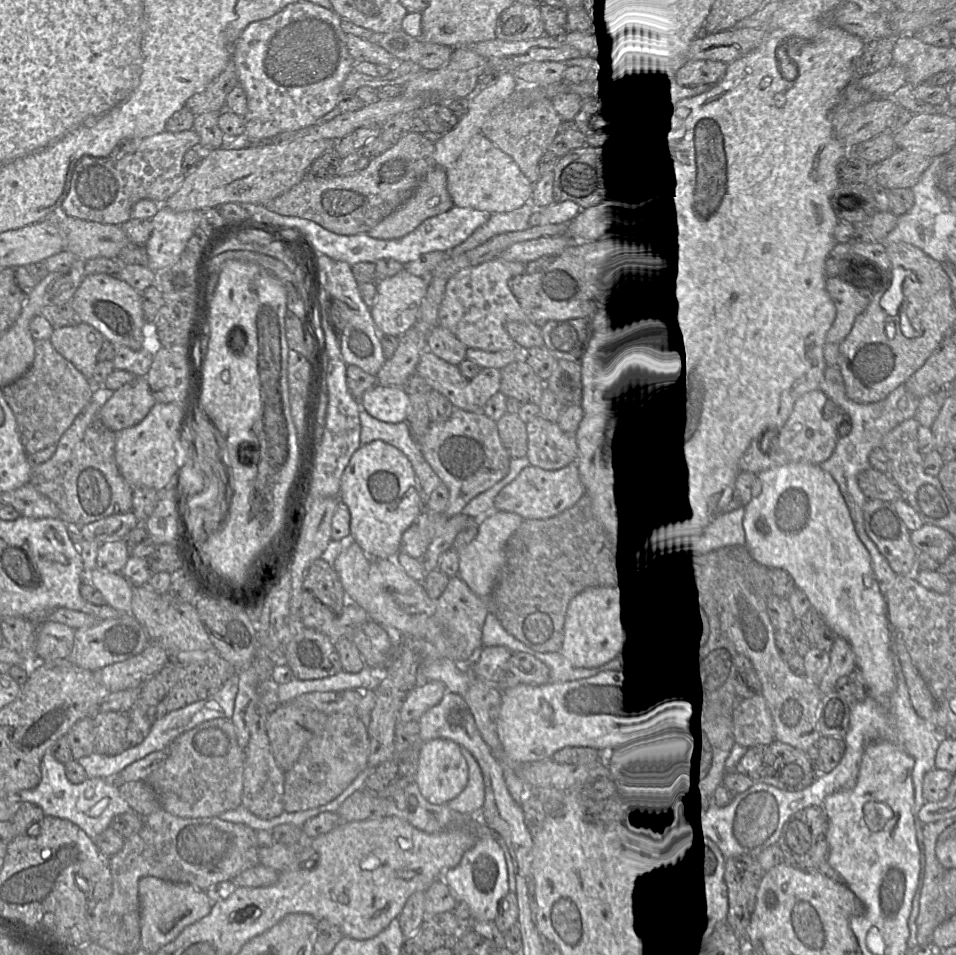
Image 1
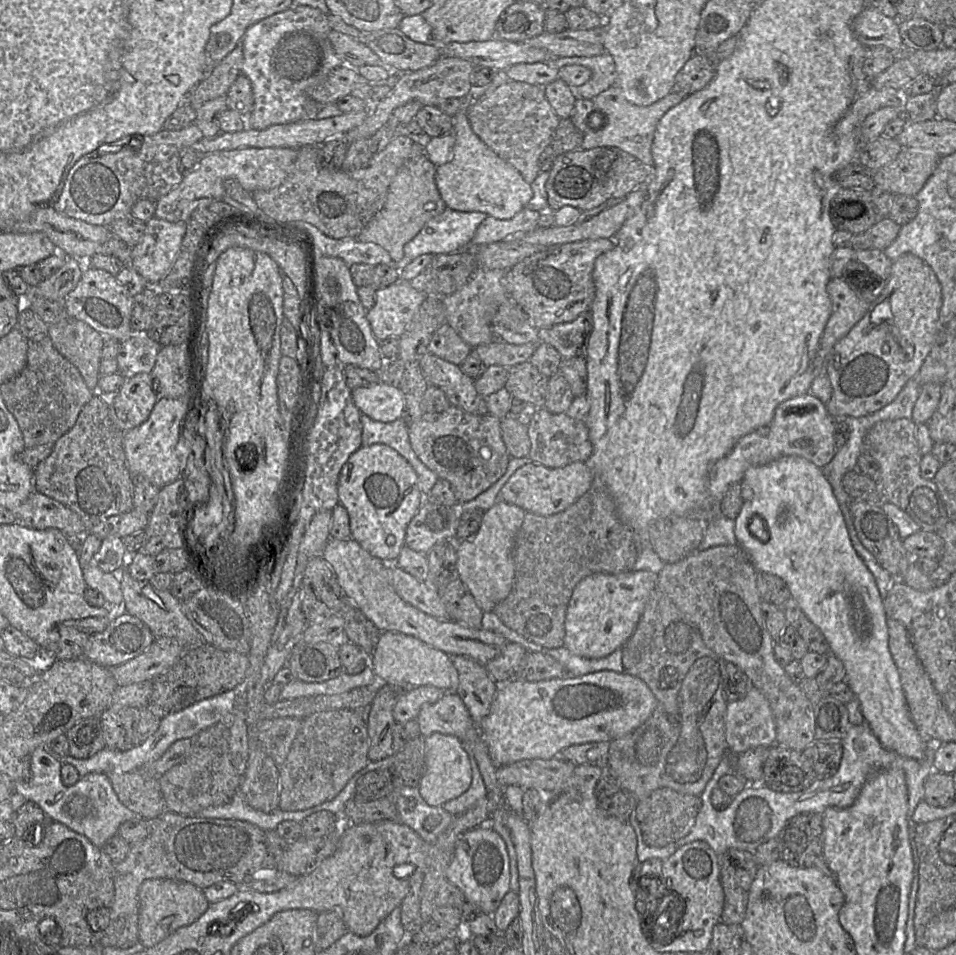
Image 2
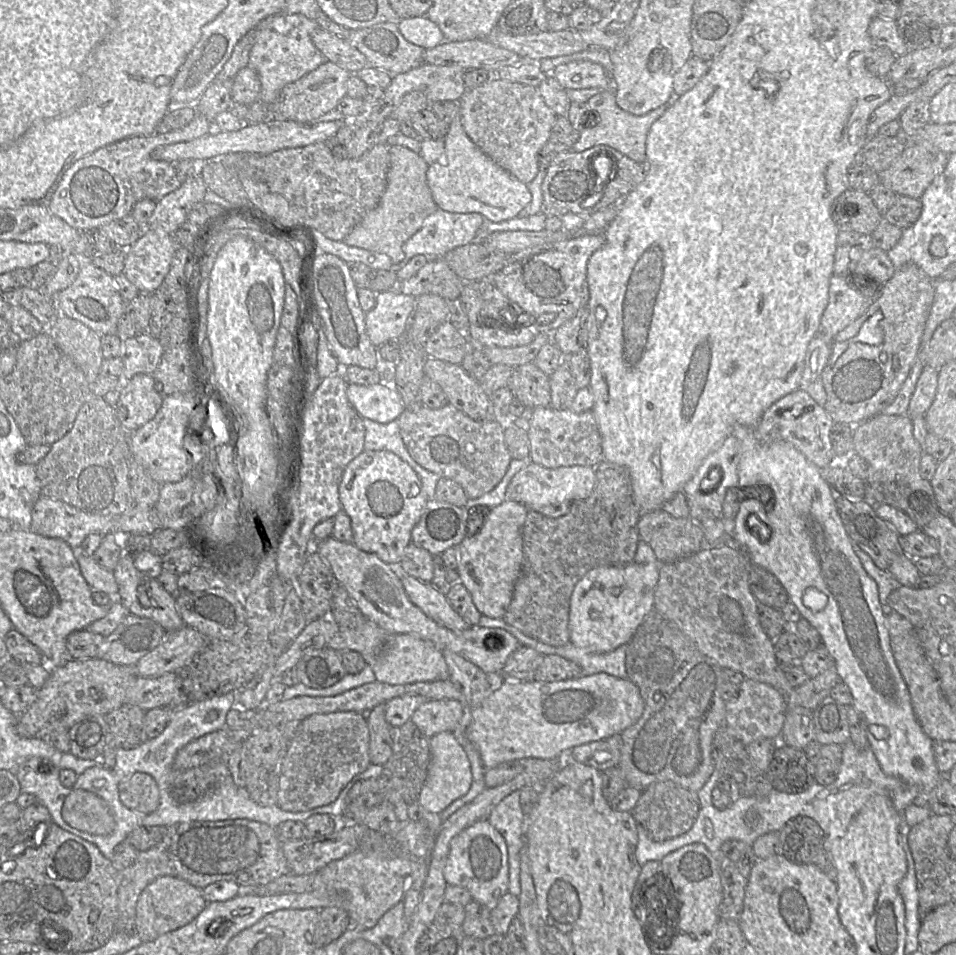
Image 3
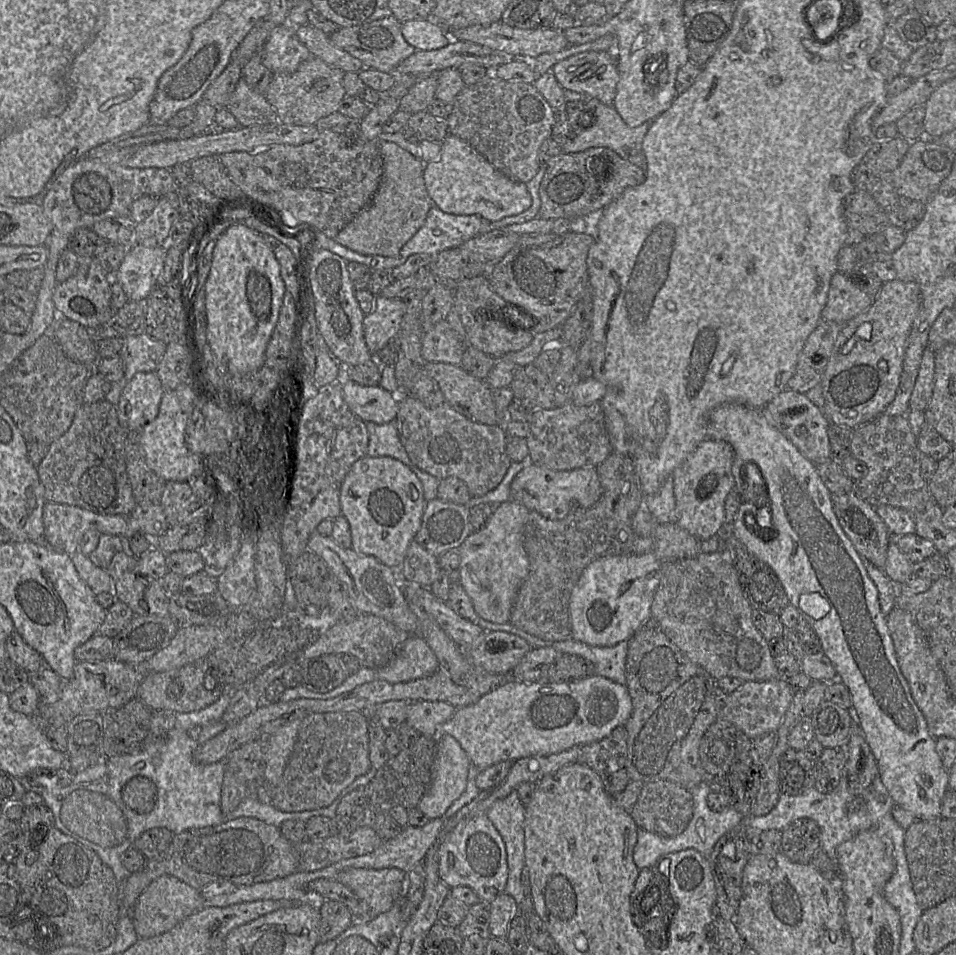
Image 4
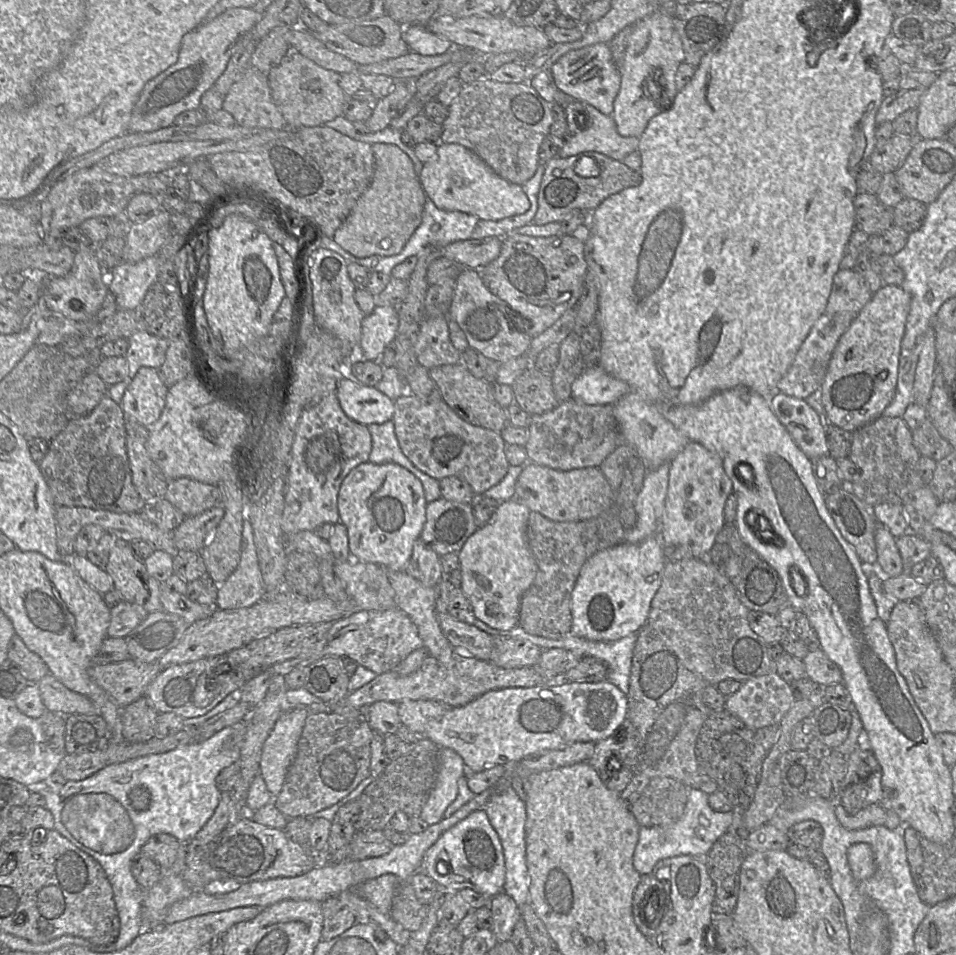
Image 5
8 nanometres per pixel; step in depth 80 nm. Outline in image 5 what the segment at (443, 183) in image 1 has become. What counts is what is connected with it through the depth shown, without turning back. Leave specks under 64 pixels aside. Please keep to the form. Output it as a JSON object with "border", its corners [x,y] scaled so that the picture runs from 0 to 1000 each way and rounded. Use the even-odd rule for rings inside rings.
{"border":[[[392,150],[388,155],[392,165],[390,188],[347,249],[373,270],[416,267],[439,236],[446,210],[446,203],[426,161],[411,151]]]}

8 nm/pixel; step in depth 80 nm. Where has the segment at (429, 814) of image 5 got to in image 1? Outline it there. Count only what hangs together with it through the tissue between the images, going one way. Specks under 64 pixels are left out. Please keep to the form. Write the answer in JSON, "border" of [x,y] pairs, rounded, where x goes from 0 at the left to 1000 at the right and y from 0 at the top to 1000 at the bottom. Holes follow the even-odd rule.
{"border":[[[461,773],[442,778],[438,790],[435,821],[449,841],[456,843],[469,841],[486,826],[490,815],[491,805],[481,780]]]}

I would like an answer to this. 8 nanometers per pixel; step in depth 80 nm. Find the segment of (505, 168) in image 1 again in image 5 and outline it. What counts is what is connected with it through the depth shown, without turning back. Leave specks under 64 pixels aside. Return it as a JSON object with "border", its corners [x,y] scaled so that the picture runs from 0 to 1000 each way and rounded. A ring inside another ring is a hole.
{"border":[[[458,150],[456,162],[442,172],[438,188],[445,203],[460,220],[482,221],[504,230],[521,231],[548,224],[554,218],[546,194],[524,186],[502,164],[481,151]]]}

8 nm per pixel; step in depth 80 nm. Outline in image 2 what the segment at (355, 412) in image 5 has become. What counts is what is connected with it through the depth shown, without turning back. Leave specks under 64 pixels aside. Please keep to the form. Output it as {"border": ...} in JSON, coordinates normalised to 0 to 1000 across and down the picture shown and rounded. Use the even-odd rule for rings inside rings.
{"border":[[[395,400],[367,409],[368,418],[379,434],[397,442],[410,442],[424,436],[424,417],[415,402]]]}

